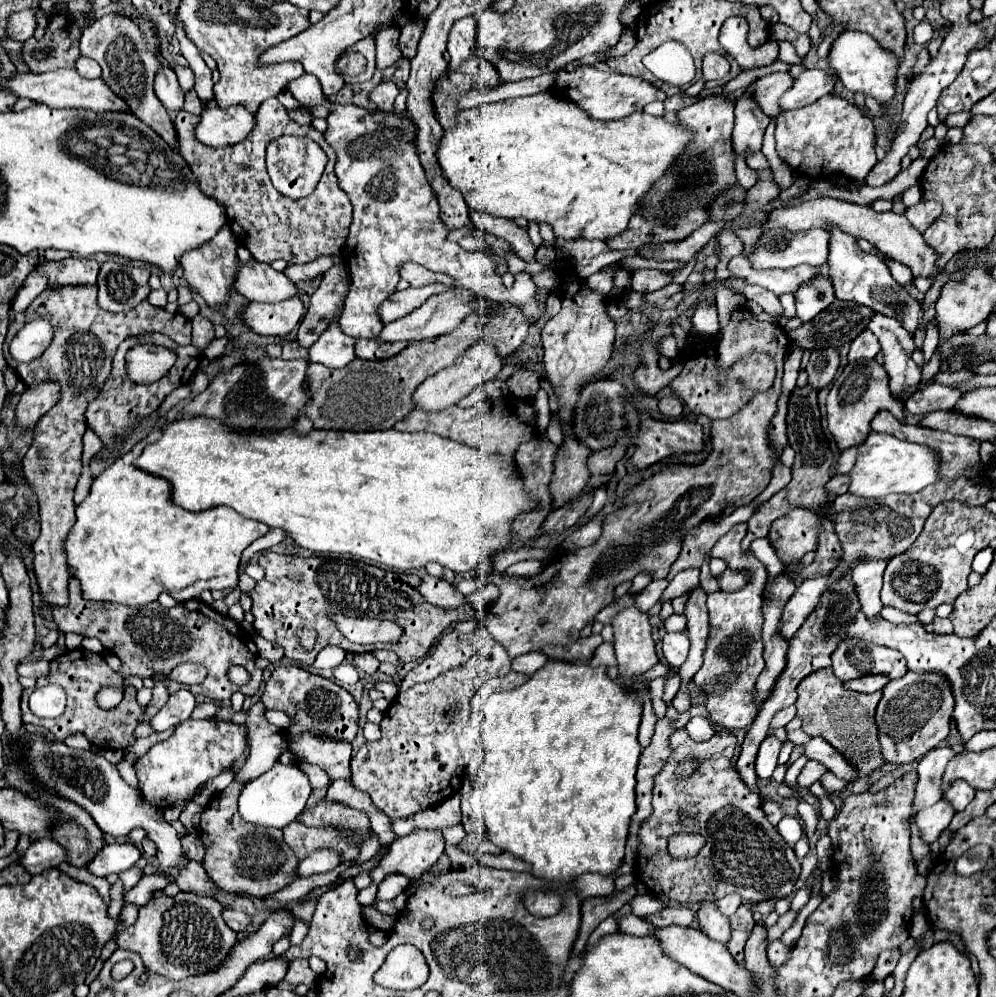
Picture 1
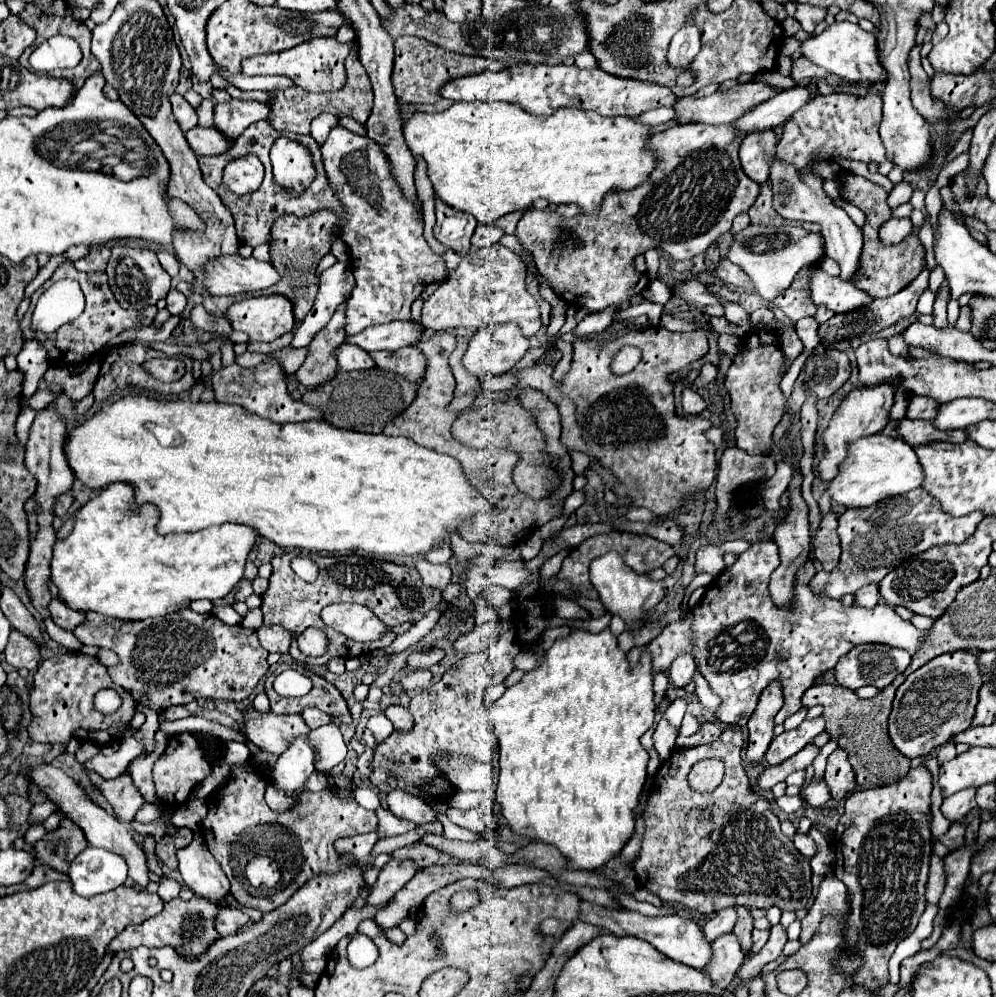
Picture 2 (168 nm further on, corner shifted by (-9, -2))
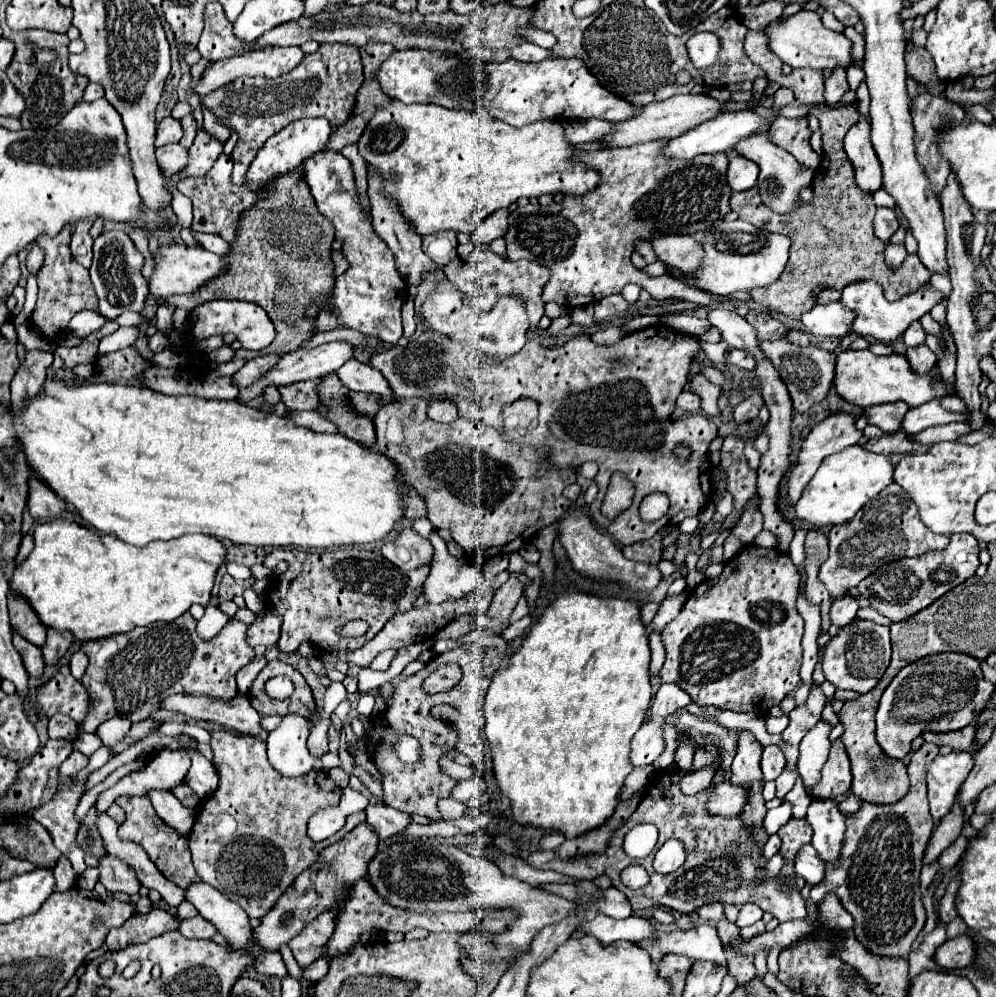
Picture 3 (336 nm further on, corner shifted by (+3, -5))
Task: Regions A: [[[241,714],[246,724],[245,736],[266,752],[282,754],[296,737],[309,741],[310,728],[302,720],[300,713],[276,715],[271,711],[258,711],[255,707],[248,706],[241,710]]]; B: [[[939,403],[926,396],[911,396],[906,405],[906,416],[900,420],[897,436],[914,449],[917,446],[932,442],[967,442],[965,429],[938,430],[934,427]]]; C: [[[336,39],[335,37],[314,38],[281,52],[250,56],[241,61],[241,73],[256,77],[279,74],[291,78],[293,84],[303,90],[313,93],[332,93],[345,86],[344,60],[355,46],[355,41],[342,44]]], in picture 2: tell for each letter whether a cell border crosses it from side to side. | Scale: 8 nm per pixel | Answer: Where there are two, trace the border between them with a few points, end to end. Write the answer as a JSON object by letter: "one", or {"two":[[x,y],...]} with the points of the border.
{"A":"one","B":{"two":[[905,417],[910,419],[929,419],[932,421]]},"C":"one"}

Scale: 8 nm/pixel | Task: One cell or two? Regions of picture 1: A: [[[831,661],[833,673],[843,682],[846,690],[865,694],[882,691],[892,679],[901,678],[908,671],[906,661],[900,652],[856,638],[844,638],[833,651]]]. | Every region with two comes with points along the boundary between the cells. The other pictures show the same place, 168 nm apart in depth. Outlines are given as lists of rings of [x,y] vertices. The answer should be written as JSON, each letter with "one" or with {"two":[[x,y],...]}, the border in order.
{"A":{"two":[[892,678],[880,672],[866,673],[859,677],[847,679],[844,683]]}}

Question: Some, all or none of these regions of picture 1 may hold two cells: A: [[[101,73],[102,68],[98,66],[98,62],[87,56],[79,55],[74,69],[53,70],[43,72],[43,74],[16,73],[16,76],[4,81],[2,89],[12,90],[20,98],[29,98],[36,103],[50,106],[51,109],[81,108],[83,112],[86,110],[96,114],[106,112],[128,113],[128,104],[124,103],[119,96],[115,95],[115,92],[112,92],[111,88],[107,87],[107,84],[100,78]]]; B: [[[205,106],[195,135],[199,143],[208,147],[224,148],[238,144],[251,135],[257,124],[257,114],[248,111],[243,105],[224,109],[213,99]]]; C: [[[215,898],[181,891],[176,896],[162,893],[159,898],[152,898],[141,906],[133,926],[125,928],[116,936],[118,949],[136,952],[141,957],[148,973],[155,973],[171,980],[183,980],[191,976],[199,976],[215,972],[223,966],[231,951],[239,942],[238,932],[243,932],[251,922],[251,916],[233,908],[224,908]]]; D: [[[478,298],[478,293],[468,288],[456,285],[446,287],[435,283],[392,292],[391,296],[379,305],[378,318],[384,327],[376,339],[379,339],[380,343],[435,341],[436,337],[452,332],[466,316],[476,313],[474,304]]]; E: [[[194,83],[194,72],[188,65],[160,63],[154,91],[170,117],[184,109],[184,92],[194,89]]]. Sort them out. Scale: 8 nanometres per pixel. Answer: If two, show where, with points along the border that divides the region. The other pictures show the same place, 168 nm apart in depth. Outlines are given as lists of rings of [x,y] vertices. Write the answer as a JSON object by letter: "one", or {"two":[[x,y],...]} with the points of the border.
{"A":{"two":[[74,69],[85,77],[99,77]]},"B":"one","C":{"two":[[224,908],[222,910],[224,922],[237,932]]},"D":{"two":[[448,287],[445,291],[431,295],[408,314],[399,316],[384,325]]},"E":{"two":[[170,64],[169,67],[177,76],[178,82],[184,91]]}}

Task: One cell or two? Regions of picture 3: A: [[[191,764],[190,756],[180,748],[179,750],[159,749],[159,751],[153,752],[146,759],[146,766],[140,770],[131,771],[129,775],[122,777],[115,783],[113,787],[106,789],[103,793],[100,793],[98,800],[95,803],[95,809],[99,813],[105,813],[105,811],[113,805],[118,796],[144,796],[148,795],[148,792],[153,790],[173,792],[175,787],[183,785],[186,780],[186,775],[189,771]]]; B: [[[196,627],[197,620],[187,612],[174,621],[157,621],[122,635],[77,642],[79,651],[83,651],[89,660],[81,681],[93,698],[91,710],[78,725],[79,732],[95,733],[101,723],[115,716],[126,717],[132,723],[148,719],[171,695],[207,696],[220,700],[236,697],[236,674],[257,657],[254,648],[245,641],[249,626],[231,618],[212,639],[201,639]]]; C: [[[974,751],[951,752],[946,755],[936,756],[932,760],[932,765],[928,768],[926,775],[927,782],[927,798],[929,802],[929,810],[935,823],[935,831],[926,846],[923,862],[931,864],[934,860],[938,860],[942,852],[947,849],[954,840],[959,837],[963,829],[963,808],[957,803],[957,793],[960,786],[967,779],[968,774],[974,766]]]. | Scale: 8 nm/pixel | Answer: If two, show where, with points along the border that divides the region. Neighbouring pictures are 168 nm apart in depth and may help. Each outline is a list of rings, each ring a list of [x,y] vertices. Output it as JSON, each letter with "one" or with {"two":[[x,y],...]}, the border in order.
{"A":"one","B":"one","C":{"two":[[956,801],[942,819],[935,824]]}}

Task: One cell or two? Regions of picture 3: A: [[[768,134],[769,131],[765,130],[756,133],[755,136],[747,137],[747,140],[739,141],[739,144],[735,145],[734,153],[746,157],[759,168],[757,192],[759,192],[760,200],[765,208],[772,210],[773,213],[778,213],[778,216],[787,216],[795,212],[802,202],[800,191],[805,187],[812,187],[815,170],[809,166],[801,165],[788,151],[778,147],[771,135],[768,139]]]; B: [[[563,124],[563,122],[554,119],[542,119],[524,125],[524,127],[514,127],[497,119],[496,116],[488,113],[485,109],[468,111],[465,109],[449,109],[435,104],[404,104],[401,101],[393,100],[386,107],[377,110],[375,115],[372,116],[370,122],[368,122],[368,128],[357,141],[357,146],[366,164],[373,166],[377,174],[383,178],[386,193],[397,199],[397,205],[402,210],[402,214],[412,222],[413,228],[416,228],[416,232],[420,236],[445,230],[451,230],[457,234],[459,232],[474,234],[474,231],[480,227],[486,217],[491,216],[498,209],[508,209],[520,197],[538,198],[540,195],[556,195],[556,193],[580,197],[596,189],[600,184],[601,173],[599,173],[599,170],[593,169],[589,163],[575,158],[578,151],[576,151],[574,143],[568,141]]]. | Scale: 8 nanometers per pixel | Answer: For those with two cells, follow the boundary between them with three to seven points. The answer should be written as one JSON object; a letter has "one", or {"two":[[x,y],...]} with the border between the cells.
{"A":"one","B":"one"}

